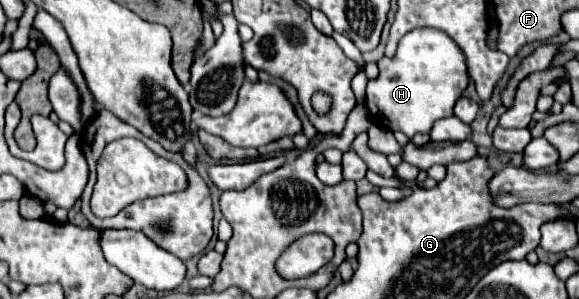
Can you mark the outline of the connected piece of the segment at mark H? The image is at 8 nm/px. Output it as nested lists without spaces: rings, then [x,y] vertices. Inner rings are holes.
[[[415,29],[407,33],[399,41],[397,55],[393,59],[383,57],[377,65],[379,65],[379,77],[375,81],[369,81],[367,85],[367,109],[373,121],[379,123],[379,113],[381,113],[383,127],[391,131],[401,131],[409,139],[417,133],[429,133],[435,121],[443,117],[451,117],[453,105],[461,97],[463,89],[467,87],[467,79],[469,79],[463,53],[443,31],[437,31],[437,29]]]

